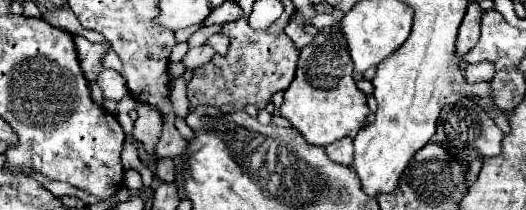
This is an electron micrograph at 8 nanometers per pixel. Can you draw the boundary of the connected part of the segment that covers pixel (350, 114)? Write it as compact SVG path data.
M340 25L324 29L324 33L314 37L310 47L300 51L296 77L284 91L284 103L280 109L280 115L288 119L310 145L318 147L326 147L334 141L350 137L352 133L356 135L358 129L364 127L370 113L364 93L352 79L350 55L346 53L346 43L338 29Z

